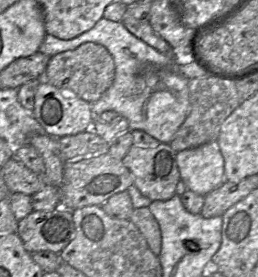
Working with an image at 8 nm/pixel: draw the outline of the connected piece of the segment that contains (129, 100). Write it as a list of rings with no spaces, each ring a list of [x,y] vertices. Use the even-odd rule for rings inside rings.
[[[104,17],[89,31],[70,40],[46,34],[38,52],[51,58],[74,50],[86,42],[104,46],[115,63],[112,85],[96,102],[91,103],[94,117],[97,118],[104,111],[115,111],[128,120],[130,130],[142,130],[160,143],[169,144],[190,112],[189,80],[169,69],[173,64],[173,55],[157,51],[130,33],[122,22],[110,21]]]

